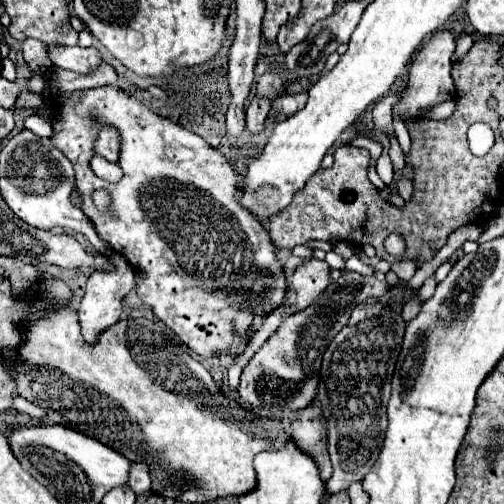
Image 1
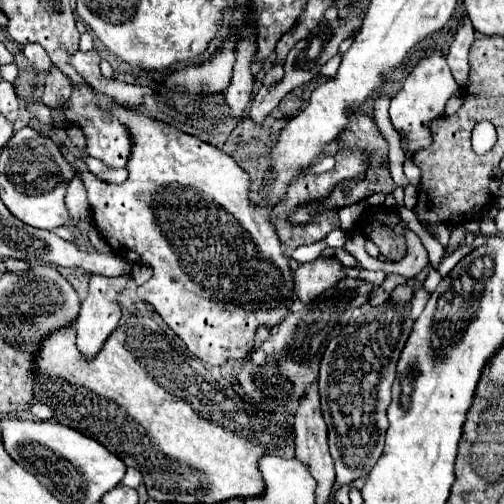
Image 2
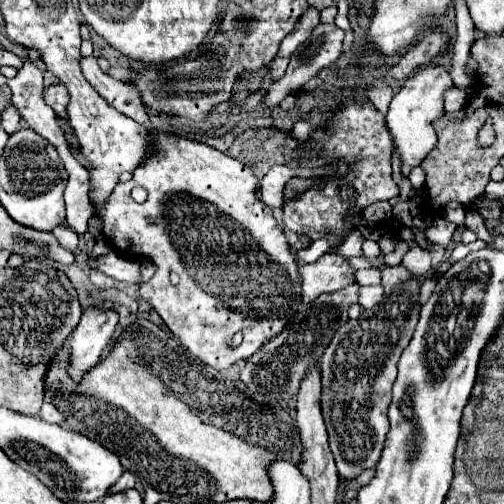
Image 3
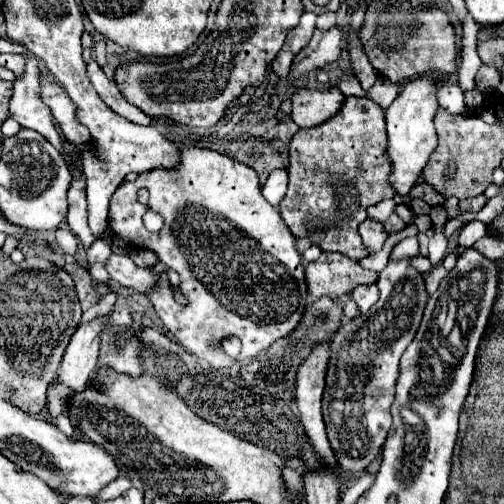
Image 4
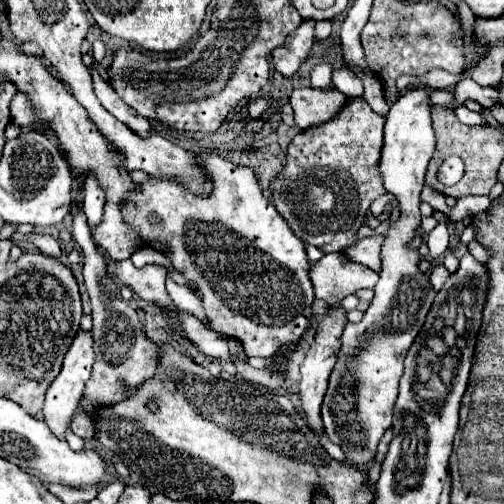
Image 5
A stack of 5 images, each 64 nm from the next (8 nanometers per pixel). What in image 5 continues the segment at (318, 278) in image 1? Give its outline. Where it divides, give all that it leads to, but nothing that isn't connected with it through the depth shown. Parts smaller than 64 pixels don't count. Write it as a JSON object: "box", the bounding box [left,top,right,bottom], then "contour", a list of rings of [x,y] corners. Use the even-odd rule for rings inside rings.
{"box":[310,252,378,306],"contour":[[[334,252],[324,254],[312,264],[310,280],[316,298],[322,298],[328,306],[338,306],[348,294],[354,294],[360,288],[374,288],[378,272]]]}

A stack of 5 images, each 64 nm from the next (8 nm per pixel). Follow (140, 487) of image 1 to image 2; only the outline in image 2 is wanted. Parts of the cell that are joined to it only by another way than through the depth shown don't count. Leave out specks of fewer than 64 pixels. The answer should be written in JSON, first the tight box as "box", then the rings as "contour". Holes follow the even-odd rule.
{"box":[122,468,144,488],"contour":[[[128,468],[126,476],[124,476],[124,480],[122,480],[122,484],[132,486],[132,488],[138,488],[142,482],[144,482],[144,480],[142,480],[142,472],[140,472],[138,468]]]}

